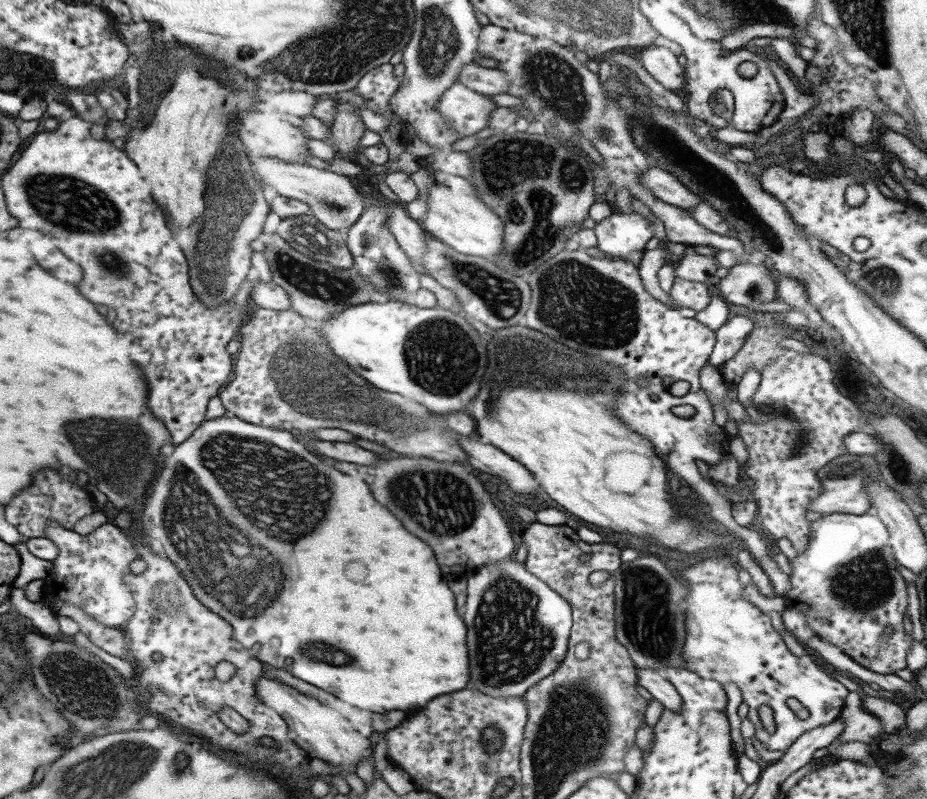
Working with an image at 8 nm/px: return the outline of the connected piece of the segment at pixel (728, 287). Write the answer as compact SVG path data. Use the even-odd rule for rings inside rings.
M737 264L717 286L724 301L732 306L757 308L778 298L777 285L764 264Z

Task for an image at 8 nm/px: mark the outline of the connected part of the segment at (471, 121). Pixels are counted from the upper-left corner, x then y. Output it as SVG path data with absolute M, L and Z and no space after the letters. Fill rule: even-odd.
M460 82L450 85L437 102L437 110L459 138L486 128L491 112L497 108L488 96L470 90Z

